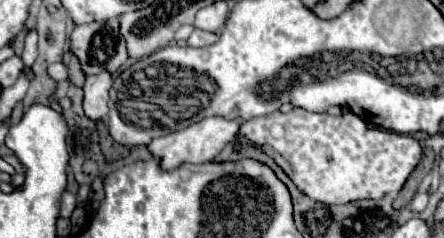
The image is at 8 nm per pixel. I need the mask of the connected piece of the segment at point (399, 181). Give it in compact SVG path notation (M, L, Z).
M293 108L289 114L271 112L241 124L237 148L243 144L255 144L271 156L305 196L321 204L395 196L421 160L421 146L413 136L367 128L353 112L343 116L313 114L303 108Z

